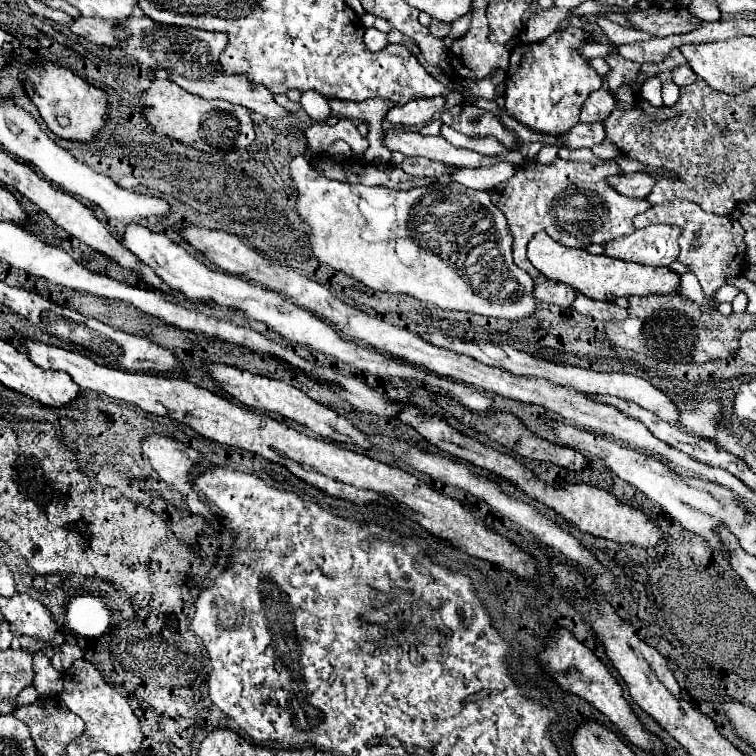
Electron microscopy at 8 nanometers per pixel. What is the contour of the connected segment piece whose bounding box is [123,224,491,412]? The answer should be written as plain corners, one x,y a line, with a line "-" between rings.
131,224
127,226
125,234
123,234
123,246
127,250
131,250
139,260
145,260
145,264
149,264
149,268
153,268
153,272
157,272
157,276
169,284
169,288
181,292
189,302
199,302
203,306
207,306
209,302
213,302
215,306
223,306
229,312
245,318
245,320
257,320
263,322
267,328
271,328
273,332
277,332
285,342
289,342
295,348
305,348
311,352
319,352
319,354
327,354
343,364
353,366
355,370
373,374
377,378
387,378
387,376
399,376
399,378
411,378
411,380
421,380
423,384
429,386
439,386
443,388
447,394
457,394
461,390
461,404
465,408
469,408
471,412
487,412
491,408
491,400
485,398
483,394
479,394
477,390
473,390
471,386
441,378
437,374
431,374
419,366
411,366
405,364
403,360
395,360
389,354
383,354
375,348
369,346
361,346
357,342
351,340
343,340
333,326
325,324
321,318
313,316
311,312
307,312
305,308
285,300
281,294
273,292
273,290
265,290
257,284
245,282
237,276
229,276
227,272
219,272
219,270
211,270
209,266
205,266
203,262
199,262
197,258
193,258
191,254
187,254
179,244
171,242
165,234
153,232
141,224

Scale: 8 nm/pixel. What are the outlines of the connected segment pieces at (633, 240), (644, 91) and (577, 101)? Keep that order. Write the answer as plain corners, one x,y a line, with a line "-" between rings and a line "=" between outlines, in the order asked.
653,224
631,236
605,244
605,254
647,266
669,266
679,256
677,240
682,230
674,225
=
651,76
643,88
641,88
641,98
645,98
647,102
651,102
653,106
661,106
661,78
659,76
=
565,28
553,32
541,44
519,44
511,52
511,64
507,68
507,114
521,122
533,132
563,136
579,122
581,106
591,92
597,92
603,86
601,76
587,64
583,56
577,54
577,44
583,44
589,38
581,28

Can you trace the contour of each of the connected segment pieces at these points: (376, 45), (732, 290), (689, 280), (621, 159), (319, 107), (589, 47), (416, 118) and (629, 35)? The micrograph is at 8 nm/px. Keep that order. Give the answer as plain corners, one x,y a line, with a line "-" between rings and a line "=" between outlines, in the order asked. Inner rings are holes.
367,28
365,30
365,44
369,50
377,52
377,50
383,50
389,44
389,40
387,40
387,34
381,34
375,28
=
725,284
725,286
721,286
719,292
717,292
717,302
719,302
719,304
723,304
723,302
733,302
733,298
735,298
737,294
739,294
739,290
737,290
735,286
=
685,272
685,274
681,276
681,290
679,290
679,292
685,294
687,298
691,298
691,300
697,302
697,304
709,306
709,304
705,304
703,292
699,292
699,280
697,280
697,276
693,276
693,272
=
619,154
619,156
615,158
615,162
619,164
619,168
621,168
623,172
643,172
643,164
637,162
637,160
633,160
633,158
629,158
629,156
=
313,90
303,92
301,96
301,106
305,108
307,116
313,122
327,122
327,118
331,116
331,108
329,108
329,100
=
587,42
579,48
579,54
585,54
585,58
597,58
597,56
607,56
613,54
617,48
611,44
595,44
595,42
=
441,96
411,100
403,106
395,106
385,114
385,120
393,126
417,126
427,124
437,112
443,110
445,100
=
603,16
597,18
597,26
605,32
605,36
607,36
615,46
627,44
627,42
637,42
637,40
647,40
647,38
649,38
647,32
637,32
637,30
623,28
623,26
615,24
615,22
609,22
609,20
603,18

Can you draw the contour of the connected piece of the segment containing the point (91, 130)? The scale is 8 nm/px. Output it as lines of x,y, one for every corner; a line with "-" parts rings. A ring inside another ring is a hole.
35,62
25,72
25,90
29,98
35,102
35,106
39,108
47,128
63,140
91,144
101,134
101,130
109,124
107,92
87,84
67,68
59,68
51,62
45,62
43,66

